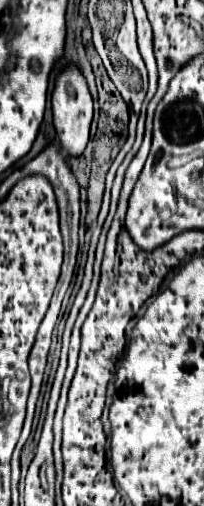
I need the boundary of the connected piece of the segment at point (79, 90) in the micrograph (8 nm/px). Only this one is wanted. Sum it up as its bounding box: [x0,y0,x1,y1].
[51,63,93,155]

